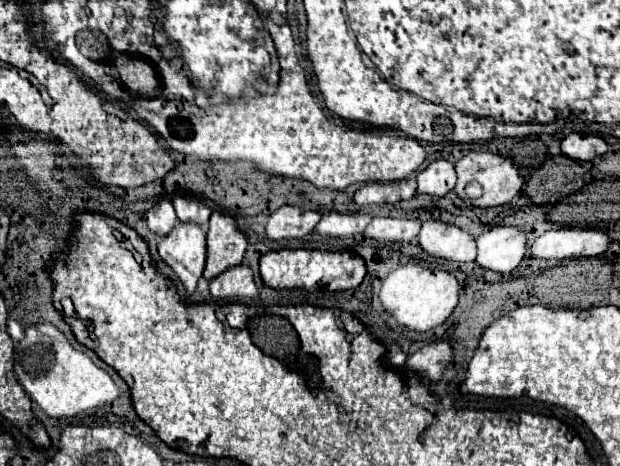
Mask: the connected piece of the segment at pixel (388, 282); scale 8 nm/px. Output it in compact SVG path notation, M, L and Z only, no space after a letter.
M400 266L390 272L380 288L380 302L386 312L404 328L414 332L428 332L440 326L458 304L458 282L444 270L430 270L420 266Z

